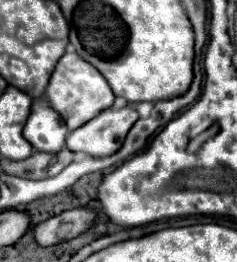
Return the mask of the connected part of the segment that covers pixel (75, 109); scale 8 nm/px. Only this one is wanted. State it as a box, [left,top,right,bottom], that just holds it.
[44,53,114,131]

